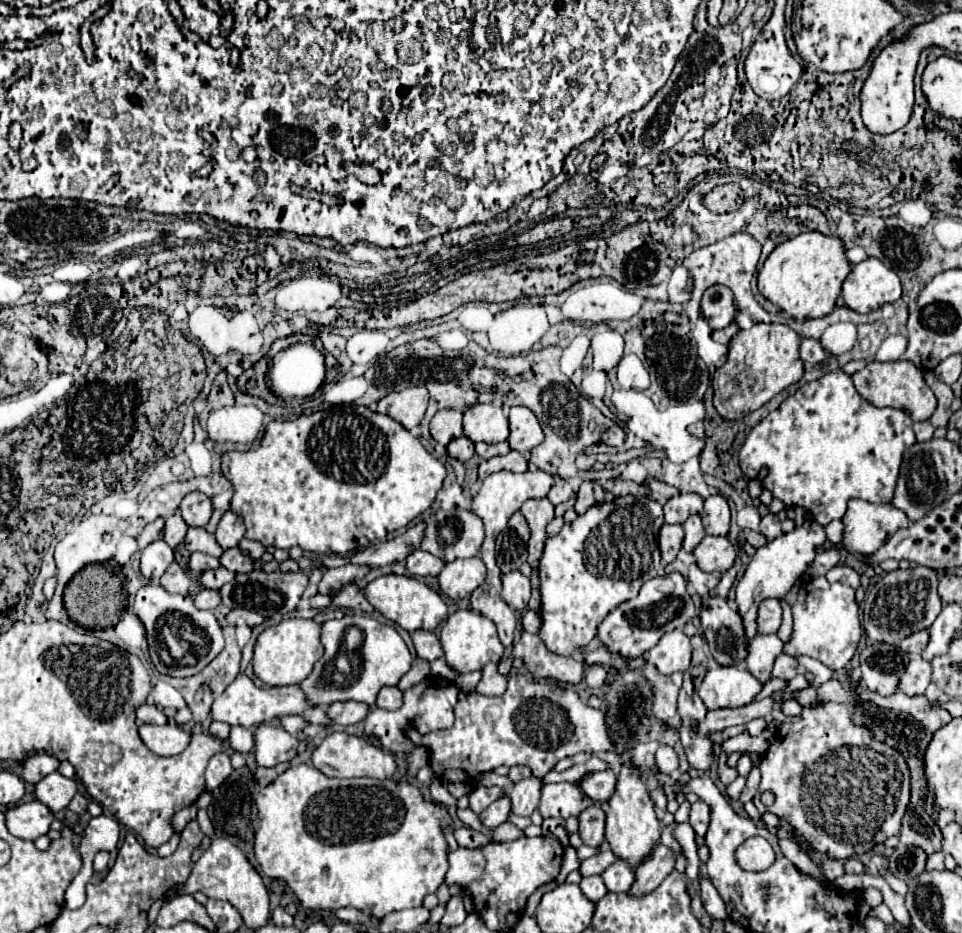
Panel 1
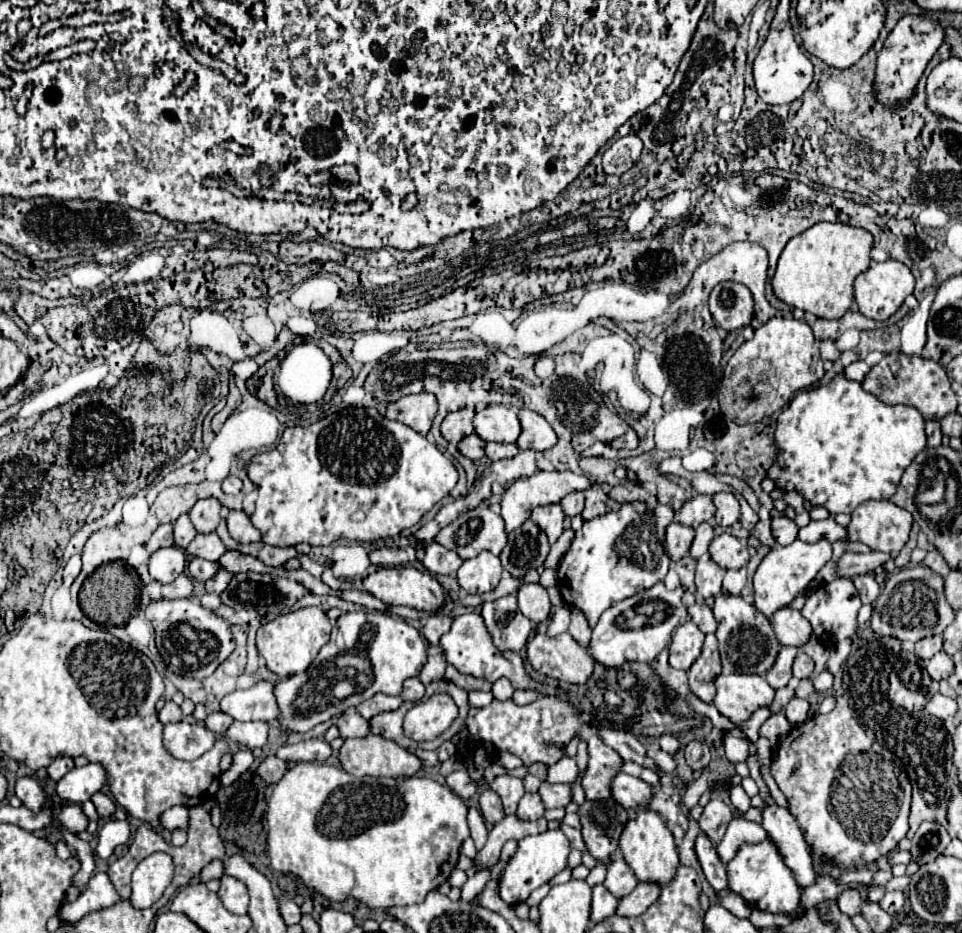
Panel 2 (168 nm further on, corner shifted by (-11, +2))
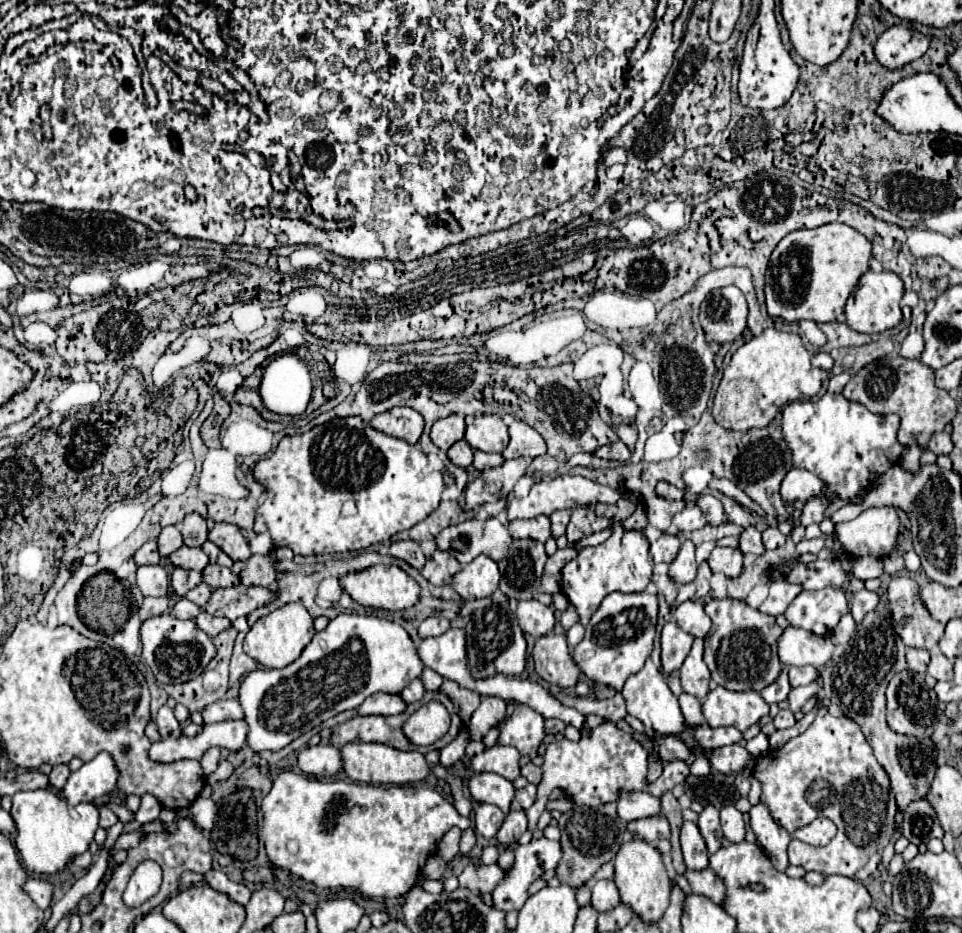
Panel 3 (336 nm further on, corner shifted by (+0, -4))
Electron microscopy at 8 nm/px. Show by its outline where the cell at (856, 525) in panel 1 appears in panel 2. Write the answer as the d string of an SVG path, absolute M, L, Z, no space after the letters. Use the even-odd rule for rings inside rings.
M871 500L857 506L847 526L847 538L867 544L871 550L899 552L913 524L913 516L889 500Z

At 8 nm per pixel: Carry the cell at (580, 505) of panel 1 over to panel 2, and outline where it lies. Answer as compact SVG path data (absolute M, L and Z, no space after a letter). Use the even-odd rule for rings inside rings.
M593 484L583 494L585 494L585 510L581 514L583 520L593 520L607 512L607 494L599 484Z

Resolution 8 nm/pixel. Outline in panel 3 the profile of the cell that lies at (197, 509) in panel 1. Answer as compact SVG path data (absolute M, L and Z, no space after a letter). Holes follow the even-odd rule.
M188 514L180 524L180 532L186 546L202 546L208 538L206 520L200 514Z

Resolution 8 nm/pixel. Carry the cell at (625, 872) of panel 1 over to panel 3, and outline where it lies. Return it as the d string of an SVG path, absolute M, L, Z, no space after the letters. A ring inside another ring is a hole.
M598 880L592 884L592 908L596 912L608 912L618 904L620 904L620 894L612 880Z

